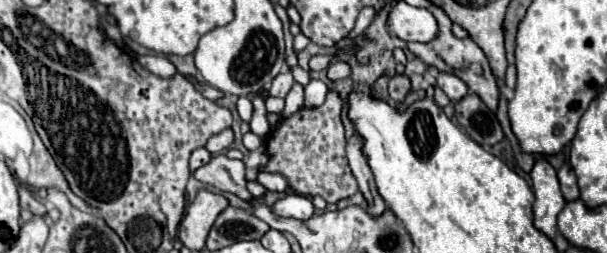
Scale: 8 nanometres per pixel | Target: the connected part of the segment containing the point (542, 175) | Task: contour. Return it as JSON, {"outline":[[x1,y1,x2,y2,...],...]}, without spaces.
{"outline":[[536,155,536,163,530,171,530,177,532,177,532,189,536,193,534,225,548,237,554,237,556,217,566,205,566,199,560,191,556,169,550,165,546,157]]}

